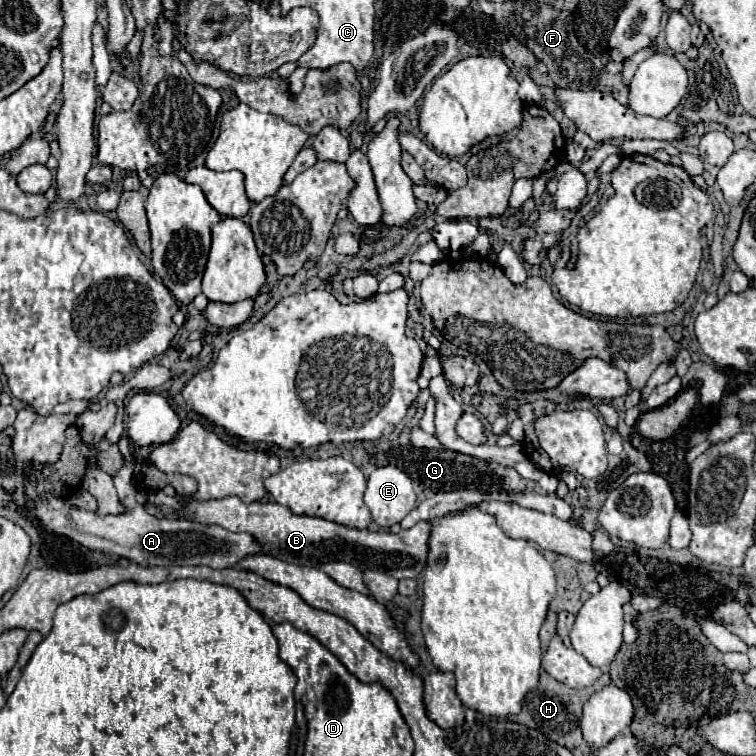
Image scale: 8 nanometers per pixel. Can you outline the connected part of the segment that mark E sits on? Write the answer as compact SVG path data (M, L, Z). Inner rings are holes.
M378 467L368 477L364 501L380 527L400 523L416 507L412 479L398 467Z

